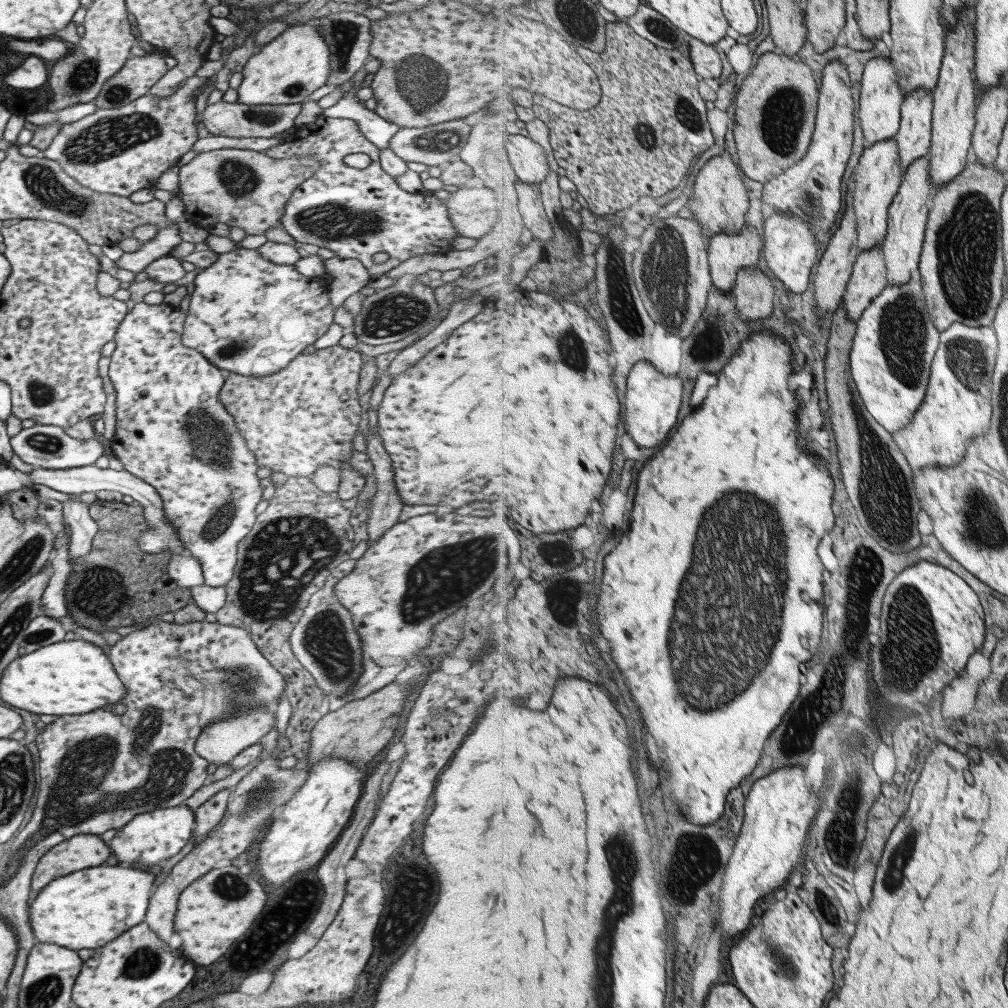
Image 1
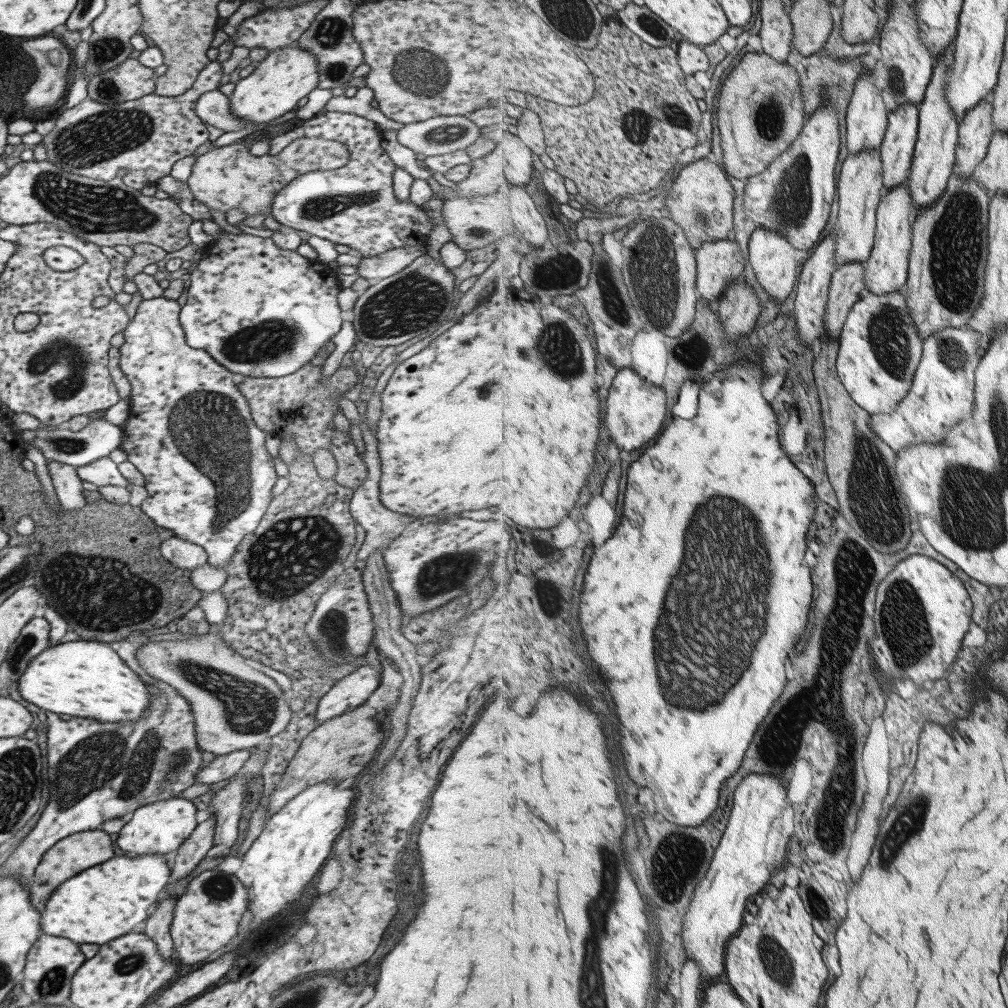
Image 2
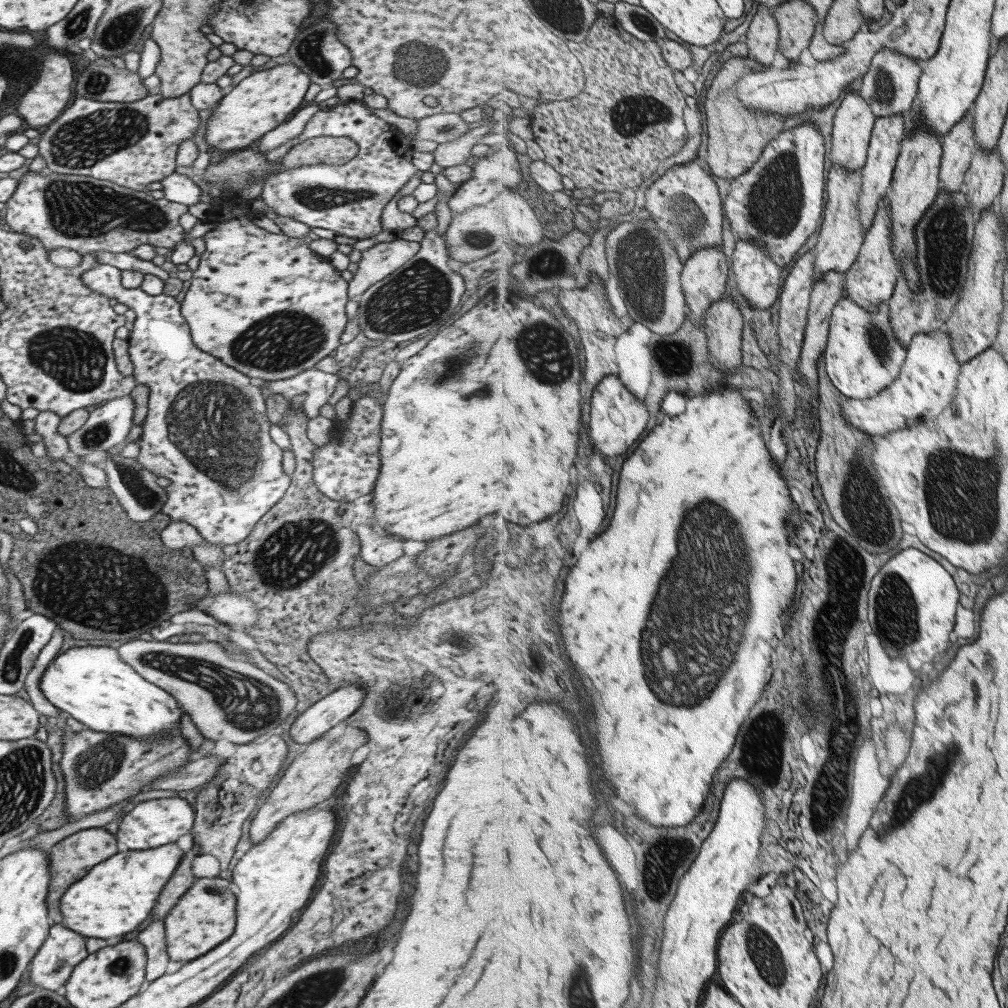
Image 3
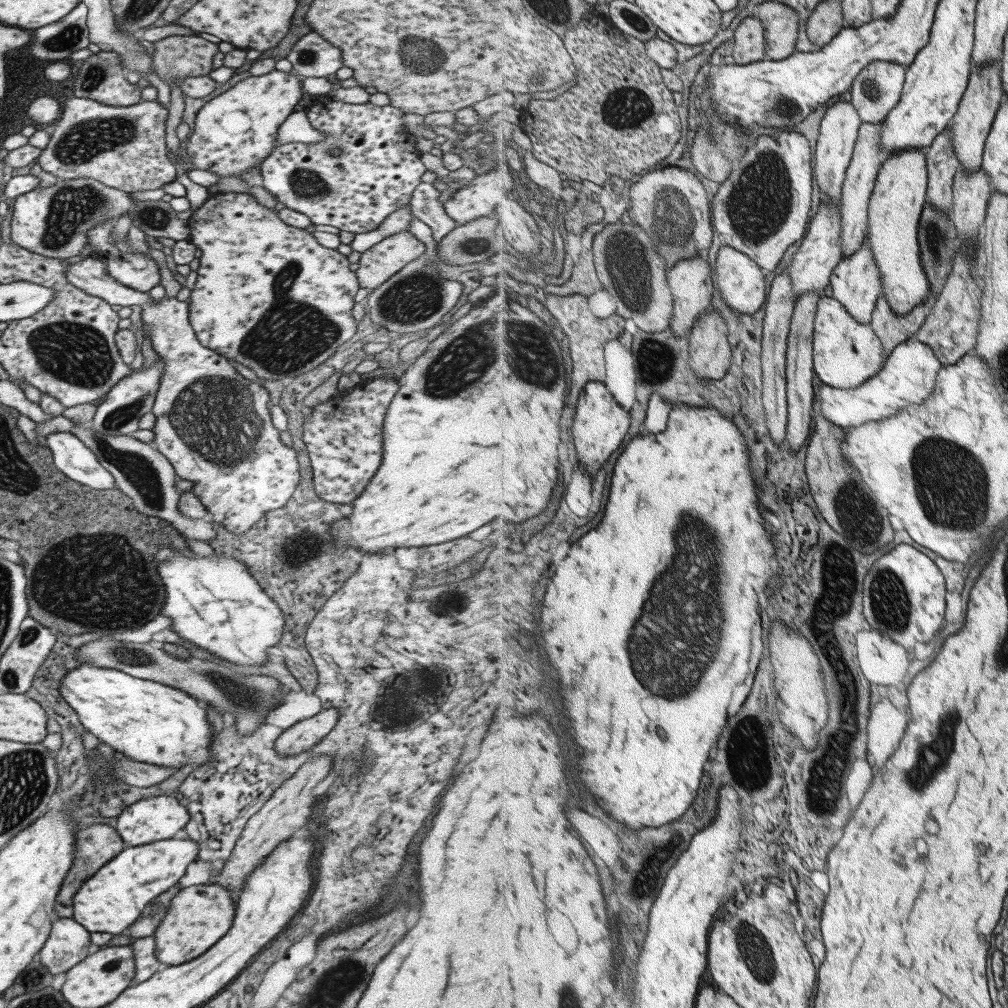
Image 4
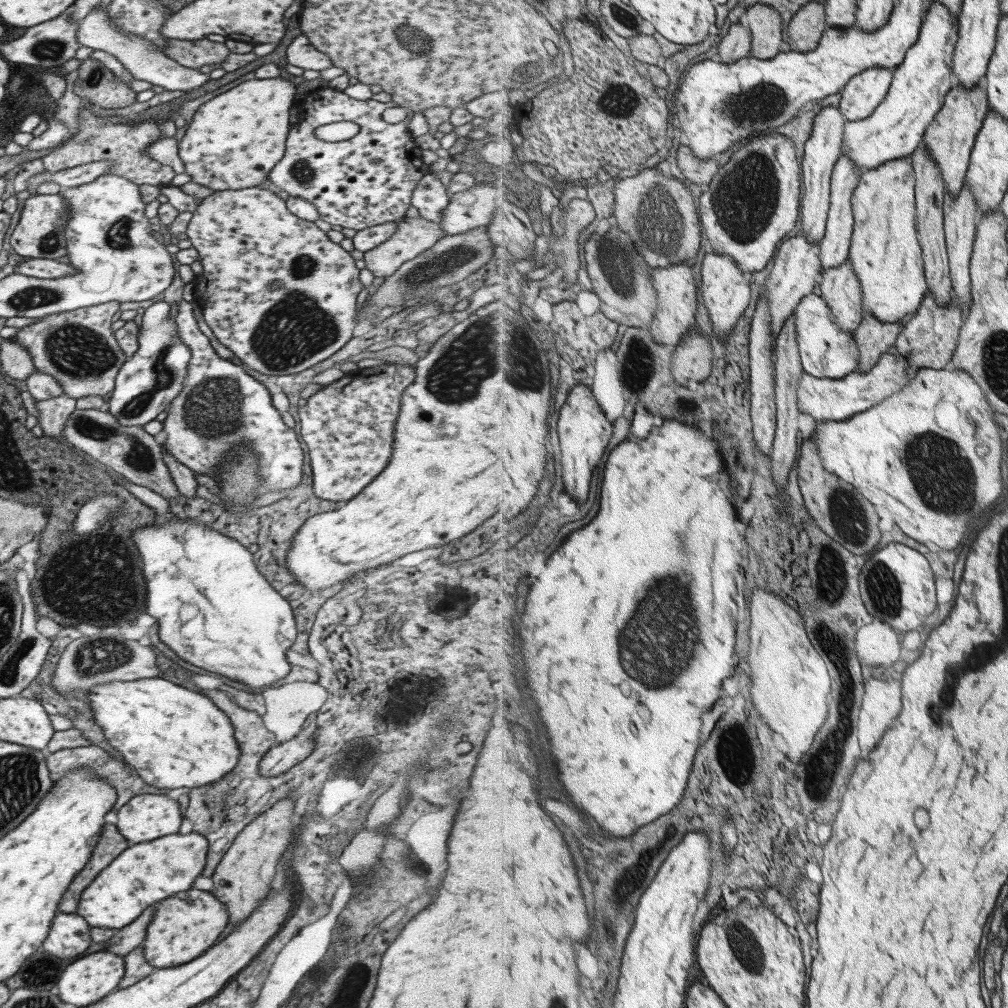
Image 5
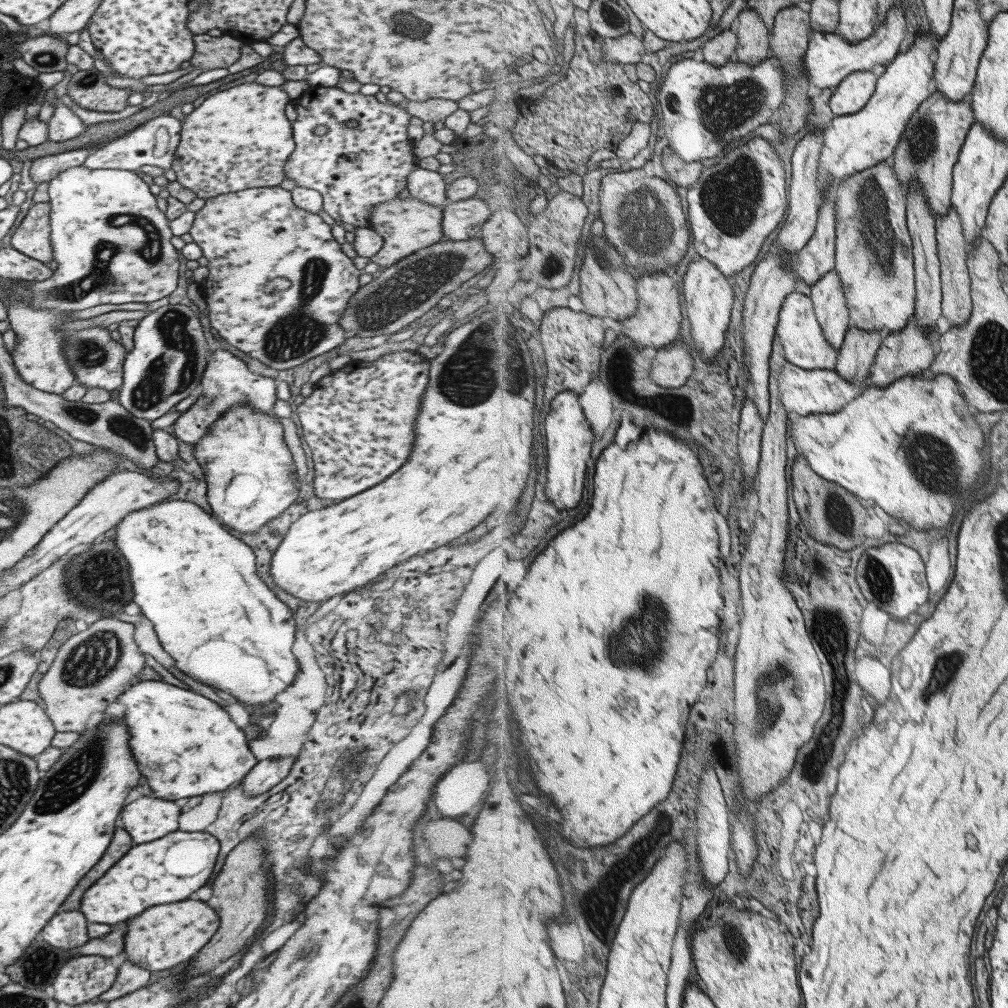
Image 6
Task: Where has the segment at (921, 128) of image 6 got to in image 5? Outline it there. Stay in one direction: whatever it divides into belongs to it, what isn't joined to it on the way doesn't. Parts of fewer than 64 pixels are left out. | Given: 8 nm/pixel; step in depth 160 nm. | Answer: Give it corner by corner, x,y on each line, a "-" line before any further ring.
955,86
946,98
944,108
936,120
929,126
924,137
923,145
927,146
929,154
935,158
937,166
943,172
945,178
945,192
958,195
965,186
969,163
972,162
973,147
976,146
978,134
984,128
984,122
990,113
990,100
988,90
978,88
972,89

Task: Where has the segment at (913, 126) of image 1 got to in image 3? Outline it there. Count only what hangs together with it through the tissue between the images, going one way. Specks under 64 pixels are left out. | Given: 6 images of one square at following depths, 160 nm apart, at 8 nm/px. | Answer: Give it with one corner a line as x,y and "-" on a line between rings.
902,113
894,114
890,117
881,117
876,121
874,128
874,136
869,144
868,162
863,167
861,176
863,176
863,191
860,196
861,224
866,232
873,226
878,210
880,209
880,201
886,198
889,188
893,185
893,172
897,167
899,155
901,155
901,146
906,140
906,120

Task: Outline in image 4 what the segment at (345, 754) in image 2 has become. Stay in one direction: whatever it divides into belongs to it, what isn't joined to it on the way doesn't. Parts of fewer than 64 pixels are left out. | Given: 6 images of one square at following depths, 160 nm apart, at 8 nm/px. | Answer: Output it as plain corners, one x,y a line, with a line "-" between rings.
328,754
315,755
309,758
307,762
301,764
300,768
284,780
272,793
271,796
263,803
263,806
252,814
244,824
243,830
239,838
235,841
234,847
230,852
227,862
224,867
216,874
215,884
229,890
241,890
245,877
283,840
289,838
298,828
304,827
307,822
307,817
311,812
312,803
315,799
311,797
311,791
314,786
317,786
330,770
337,768
337,762

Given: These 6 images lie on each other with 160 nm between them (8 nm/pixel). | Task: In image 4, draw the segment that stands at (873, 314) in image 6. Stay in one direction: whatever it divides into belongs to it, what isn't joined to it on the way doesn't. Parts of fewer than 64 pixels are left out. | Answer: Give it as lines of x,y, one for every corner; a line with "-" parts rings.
901,150
884,162
869,210
867,240
876,254
884,282
883,297
898,315
911,313
932,298
931,283
925,272
920,249
920,223
928,204
929,169
926,150

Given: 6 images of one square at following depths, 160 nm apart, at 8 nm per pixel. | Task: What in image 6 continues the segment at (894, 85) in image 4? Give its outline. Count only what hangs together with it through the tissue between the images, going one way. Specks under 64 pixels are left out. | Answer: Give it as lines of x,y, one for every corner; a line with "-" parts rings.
860,71
845,78
831,97
830,105
836,116
861,112
876,94
878,80
880,77
870,71

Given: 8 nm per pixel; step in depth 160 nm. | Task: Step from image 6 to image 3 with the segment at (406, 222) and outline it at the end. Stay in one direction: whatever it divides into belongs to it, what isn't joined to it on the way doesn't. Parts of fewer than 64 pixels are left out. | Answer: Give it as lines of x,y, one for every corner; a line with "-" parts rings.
395,238
389,242
376,243
361,251
355,274
348,282
348,300
359,298
369,286
405,264
419,247
418,242

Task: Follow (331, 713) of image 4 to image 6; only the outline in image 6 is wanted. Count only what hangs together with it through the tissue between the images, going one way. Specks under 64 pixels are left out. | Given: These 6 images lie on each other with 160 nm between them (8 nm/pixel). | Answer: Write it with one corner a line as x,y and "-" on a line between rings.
269,758
269,760
257,761
257,764
242,778
242,789
250,797
266,793
287,776
293,762
295,758
280,760

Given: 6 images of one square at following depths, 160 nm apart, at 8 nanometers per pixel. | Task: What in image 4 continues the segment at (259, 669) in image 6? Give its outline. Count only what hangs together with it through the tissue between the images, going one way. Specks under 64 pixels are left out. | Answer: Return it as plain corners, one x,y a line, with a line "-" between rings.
159,550
157,552
157,574
161,576
161,582
165,589
165,604
159,615
171,619
171,630
181,638
203,650
211,650
209,654
215,654
221,660
245,664
245,666
263,666
267,662
267,646
280,644
281,632
283,632
283,618
279,608
272,600
261,592
259,584
247,574
245,566
241,566
237,560
231,558
219,558
219,556
199,557
190,550
188,555
181,555
171,550

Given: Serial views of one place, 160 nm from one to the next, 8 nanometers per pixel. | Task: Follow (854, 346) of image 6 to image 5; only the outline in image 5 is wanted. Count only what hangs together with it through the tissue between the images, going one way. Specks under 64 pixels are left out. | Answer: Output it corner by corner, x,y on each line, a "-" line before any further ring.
864,313
860,328
853,332
862,354
857,372
868,373
873,370
880,358
896,346
909,319
911,317
896,323
884,323
873,313

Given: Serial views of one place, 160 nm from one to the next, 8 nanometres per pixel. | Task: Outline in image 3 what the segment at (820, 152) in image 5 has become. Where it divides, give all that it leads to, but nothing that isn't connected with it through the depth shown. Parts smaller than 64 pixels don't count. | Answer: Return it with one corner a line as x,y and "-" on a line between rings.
859,91
848,93
845,97
835,117
829,158
833,160
833,166
862,170
868,162
869,144
874,136
878,116
874,113
872,104

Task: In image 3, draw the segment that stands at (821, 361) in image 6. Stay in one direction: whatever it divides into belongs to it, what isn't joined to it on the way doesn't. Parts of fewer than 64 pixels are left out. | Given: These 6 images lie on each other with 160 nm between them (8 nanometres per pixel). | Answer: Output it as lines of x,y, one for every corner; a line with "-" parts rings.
845,298
834,308
830,339
823,357
835,386
848,398
865,400
896,382
908,360
908,347
902,345
896,335
888,302
881,303
876,311
870,311

